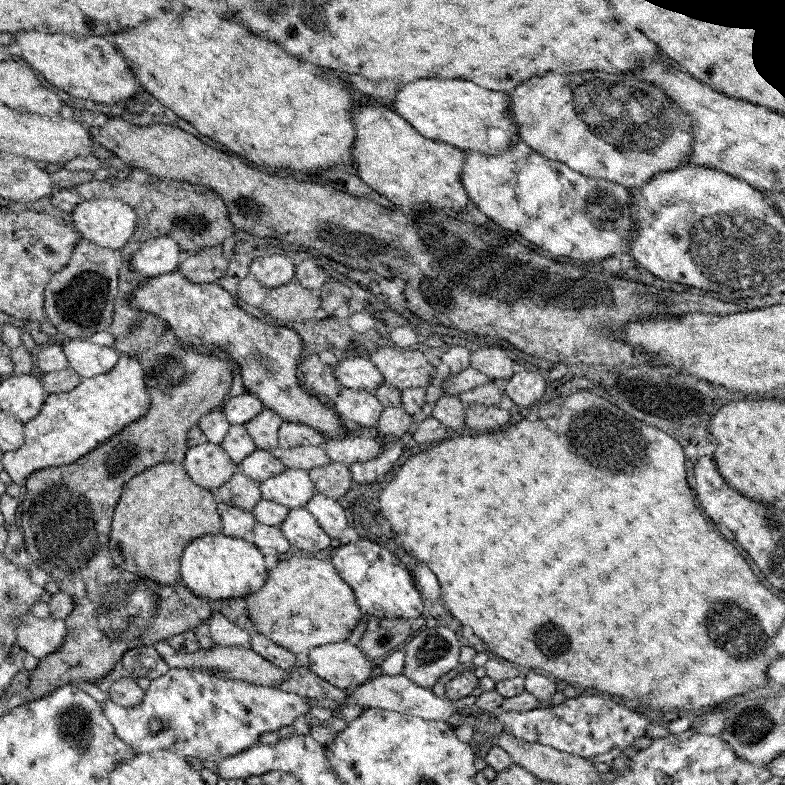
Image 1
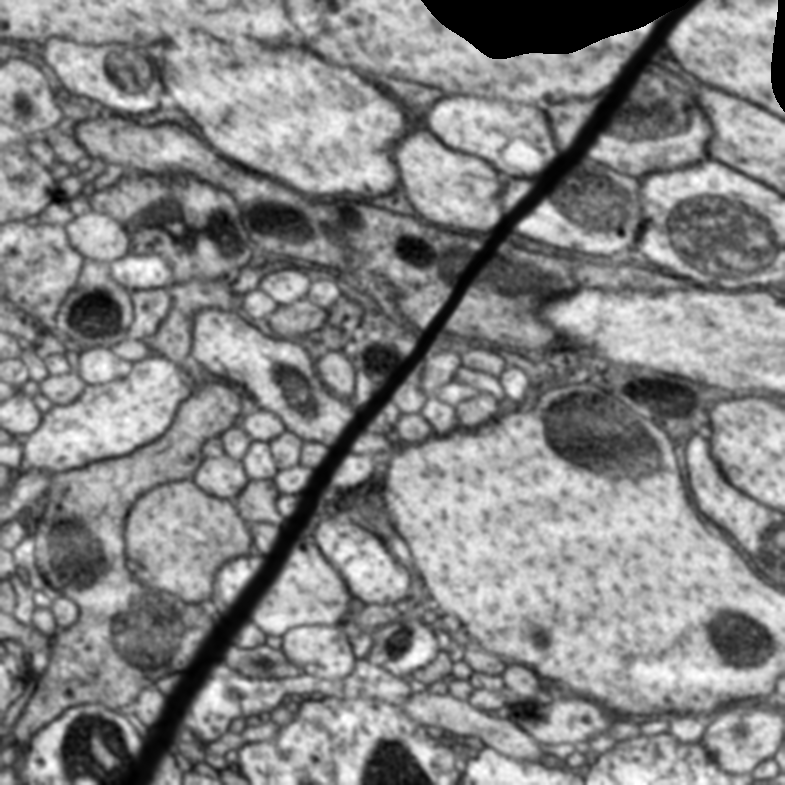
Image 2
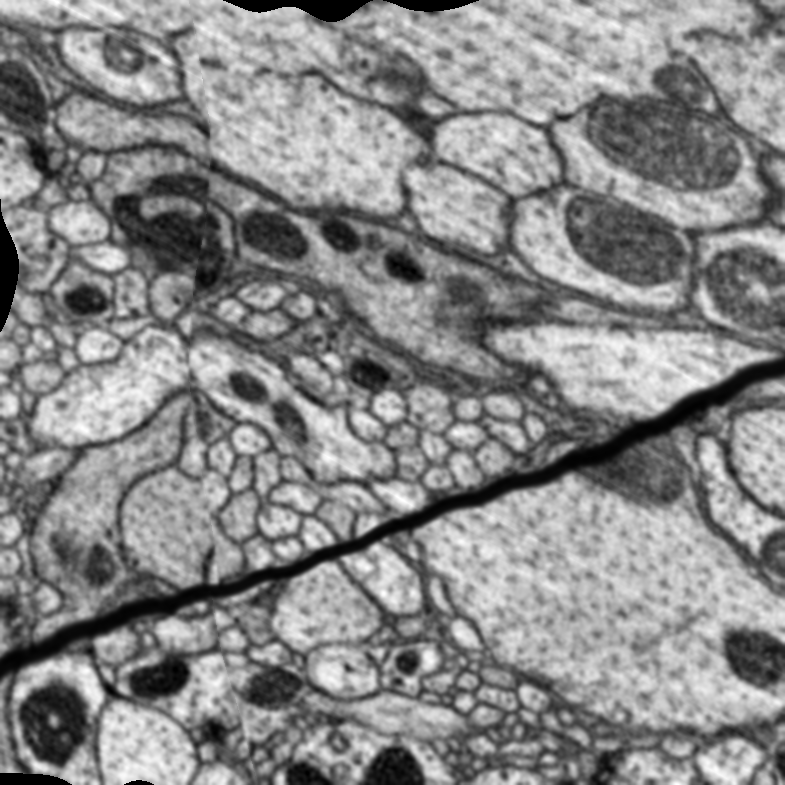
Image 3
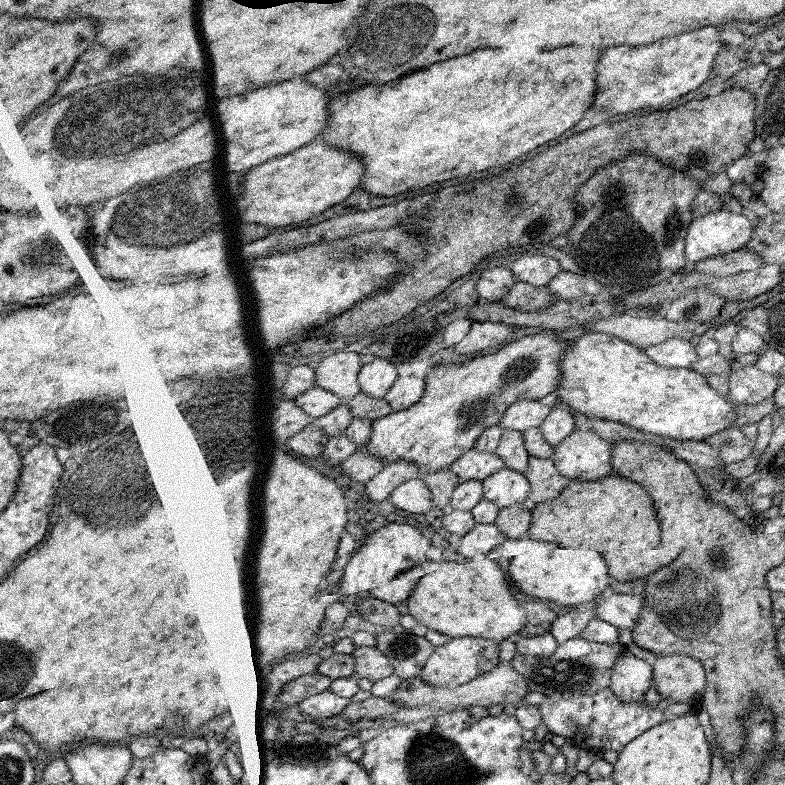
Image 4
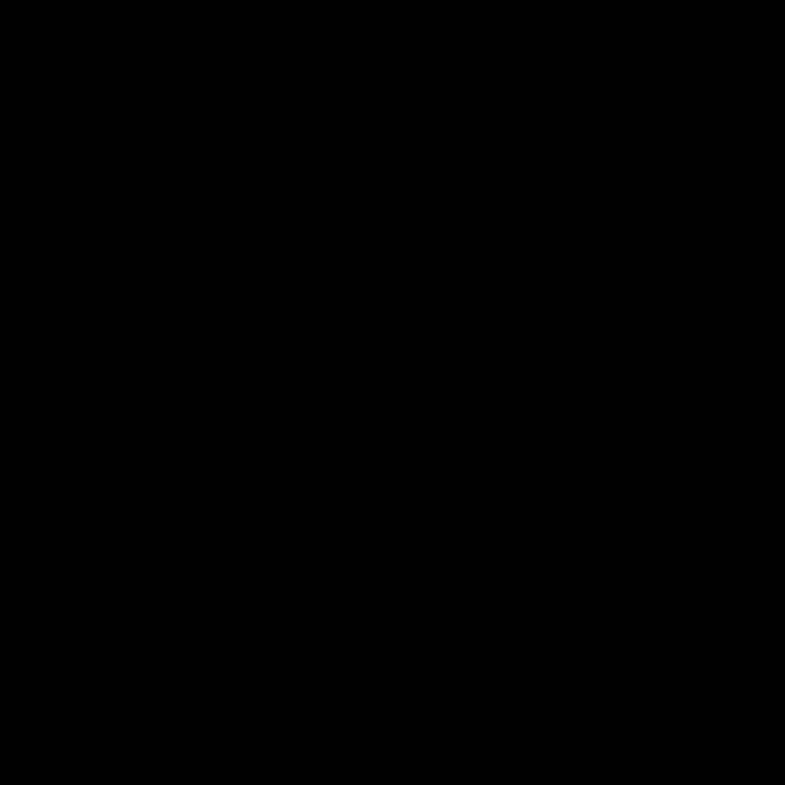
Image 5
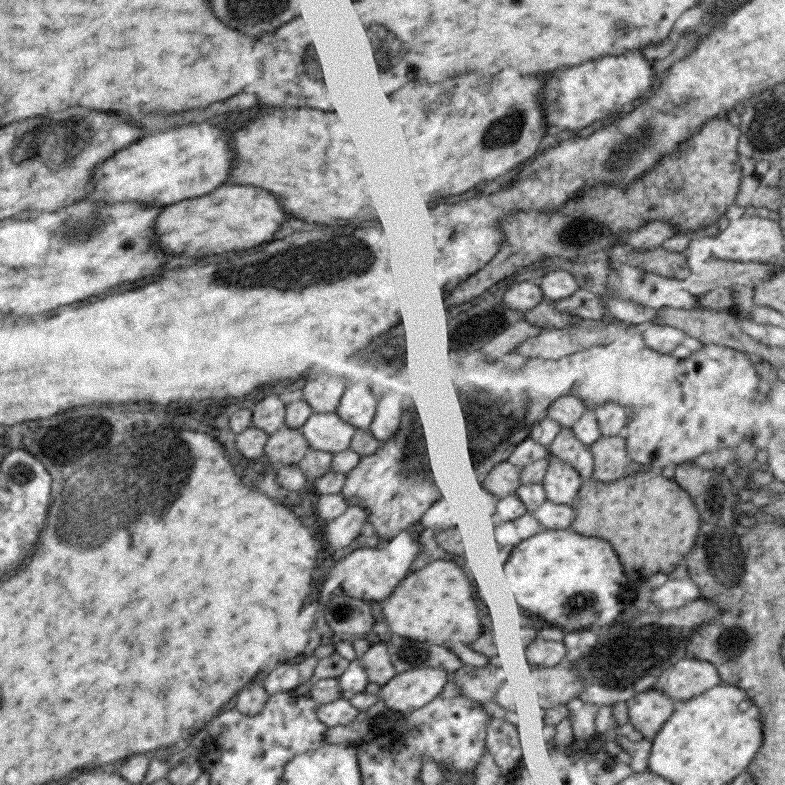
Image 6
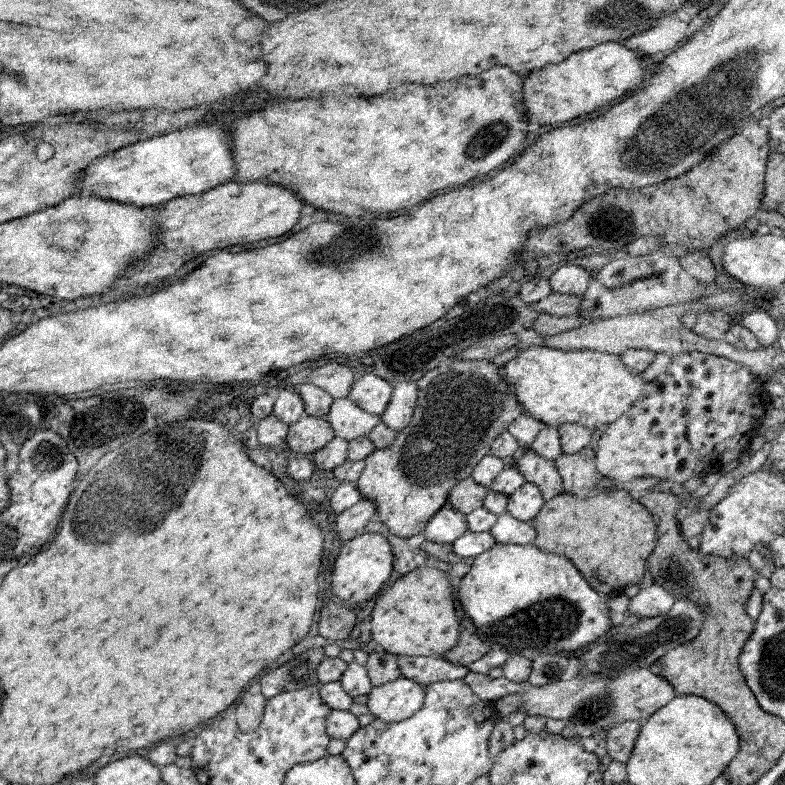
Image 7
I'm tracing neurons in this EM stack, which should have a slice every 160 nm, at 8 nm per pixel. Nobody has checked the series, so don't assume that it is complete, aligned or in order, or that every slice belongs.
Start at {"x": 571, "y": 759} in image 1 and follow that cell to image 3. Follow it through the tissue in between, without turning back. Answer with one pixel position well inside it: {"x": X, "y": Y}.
{"x": 387, "y": 712}

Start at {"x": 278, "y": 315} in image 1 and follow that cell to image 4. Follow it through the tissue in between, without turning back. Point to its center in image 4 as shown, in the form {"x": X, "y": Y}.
{"x": 521, "y": 297}

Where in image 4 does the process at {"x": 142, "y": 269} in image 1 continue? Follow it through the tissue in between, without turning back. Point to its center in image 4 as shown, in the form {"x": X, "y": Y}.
{"x": 738, "y": 262}

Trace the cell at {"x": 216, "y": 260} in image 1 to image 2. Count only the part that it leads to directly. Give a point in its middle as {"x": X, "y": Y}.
{"x": 128, "y": 632}

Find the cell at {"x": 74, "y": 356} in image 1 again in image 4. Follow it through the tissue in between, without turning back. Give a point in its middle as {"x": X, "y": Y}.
{"x": 674, "y": 353}

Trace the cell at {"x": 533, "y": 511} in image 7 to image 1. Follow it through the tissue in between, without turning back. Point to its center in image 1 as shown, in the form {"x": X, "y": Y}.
{"x": 294, "y": 489}

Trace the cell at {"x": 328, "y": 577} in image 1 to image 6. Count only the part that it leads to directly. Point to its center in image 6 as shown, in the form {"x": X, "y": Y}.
{"x": 434, "y": 606}

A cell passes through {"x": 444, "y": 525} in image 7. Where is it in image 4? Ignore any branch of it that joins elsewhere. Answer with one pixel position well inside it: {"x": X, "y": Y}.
{"x": 413, "y": 497}

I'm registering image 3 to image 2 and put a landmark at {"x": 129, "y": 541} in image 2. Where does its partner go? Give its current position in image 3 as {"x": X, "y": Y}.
{"x": 118, "y": 530}

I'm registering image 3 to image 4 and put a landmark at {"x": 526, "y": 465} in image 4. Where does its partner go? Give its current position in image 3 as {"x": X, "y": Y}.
{"x": 251, "y": 497}

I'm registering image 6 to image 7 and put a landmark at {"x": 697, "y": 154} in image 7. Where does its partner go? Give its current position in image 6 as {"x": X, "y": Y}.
{"x": 679, "y": 162}

